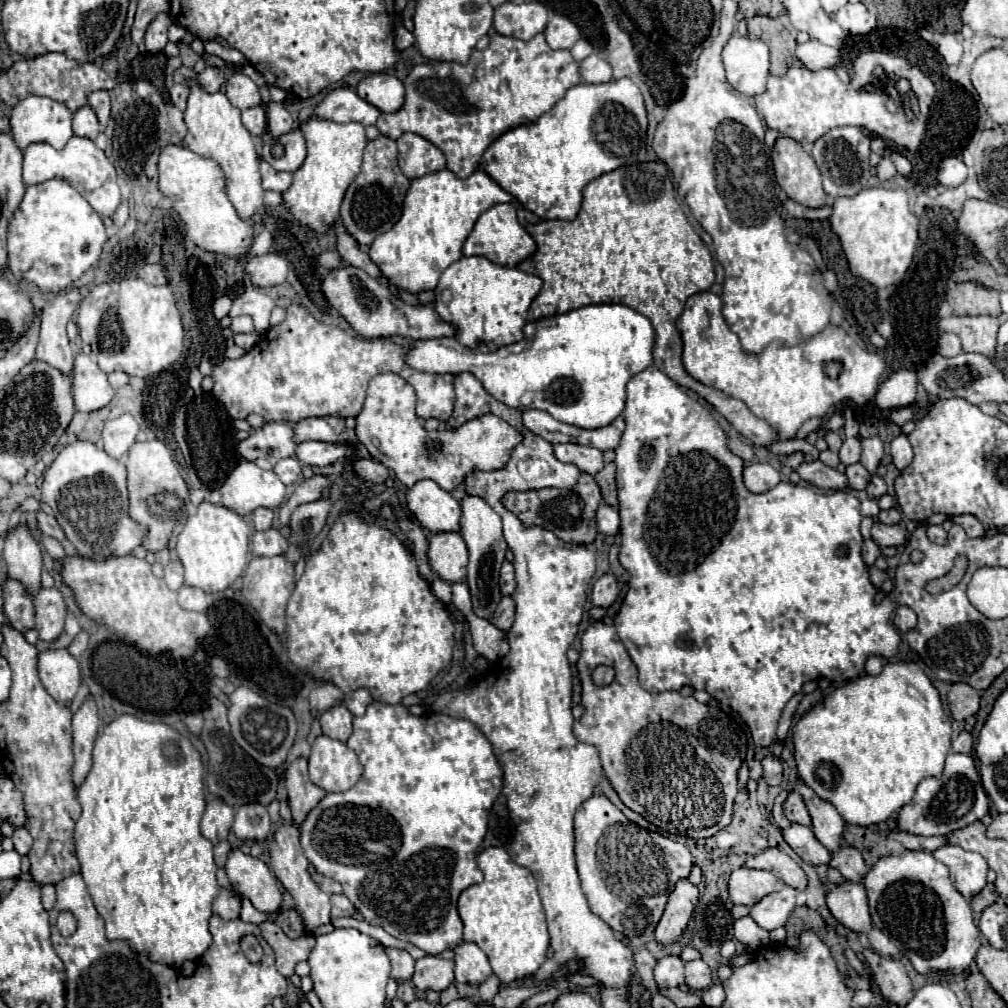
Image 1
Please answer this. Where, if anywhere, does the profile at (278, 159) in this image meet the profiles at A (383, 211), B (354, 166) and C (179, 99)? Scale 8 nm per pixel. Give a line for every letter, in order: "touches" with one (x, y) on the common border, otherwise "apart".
A: apart
B: touches (306, 147)
C: apart

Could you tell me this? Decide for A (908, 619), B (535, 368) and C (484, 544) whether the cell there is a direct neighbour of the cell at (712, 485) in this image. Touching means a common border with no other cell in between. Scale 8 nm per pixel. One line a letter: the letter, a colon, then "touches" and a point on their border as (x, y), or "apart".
A: touches (893, 622)
B: touches (628, 382)
C: apart

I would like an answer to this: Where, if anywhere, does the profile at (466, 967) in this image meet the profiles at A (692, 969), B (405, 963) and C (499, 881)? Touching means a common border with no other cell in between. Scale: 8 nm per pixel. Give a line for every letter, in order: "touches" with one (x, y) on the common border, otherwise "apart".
A: apart
B: apart
C: touches (482, 951)

